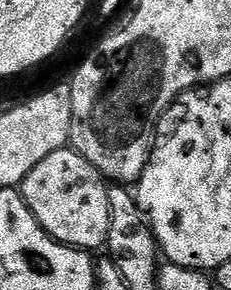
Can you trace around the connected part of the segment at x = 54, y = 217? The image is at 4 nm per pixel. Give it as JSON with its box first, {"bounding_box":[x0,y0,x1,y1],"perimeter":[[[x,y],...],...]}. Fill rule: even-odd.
{"bounding_box":[19,148,111,252],"perimeter":[[[72,148],[56,150],[47,156],[47,160],[39,160],[35,168],[21,181],[19,187],[27,208],[39,220],[39,224],[52,236],[56,242],[64,246],[76,246],[79,250],[97,252],[109,240],[109,225],[111,224],[111,208],[109,207],[109,186],[106,179],[98,172],[85,157]]]}

